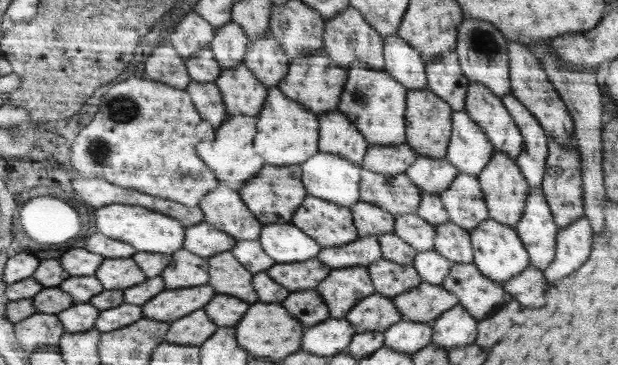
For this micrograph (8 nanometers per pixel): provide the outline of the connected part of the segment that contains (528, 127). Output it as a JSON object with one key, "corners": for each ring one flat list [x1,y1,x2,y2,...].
{"corners":[[508,94,501,101,516,120,525,141,524,149,515,161,530,188,541,188,546,174,545,162,549,156,549,138,545,128,514,95]]}

